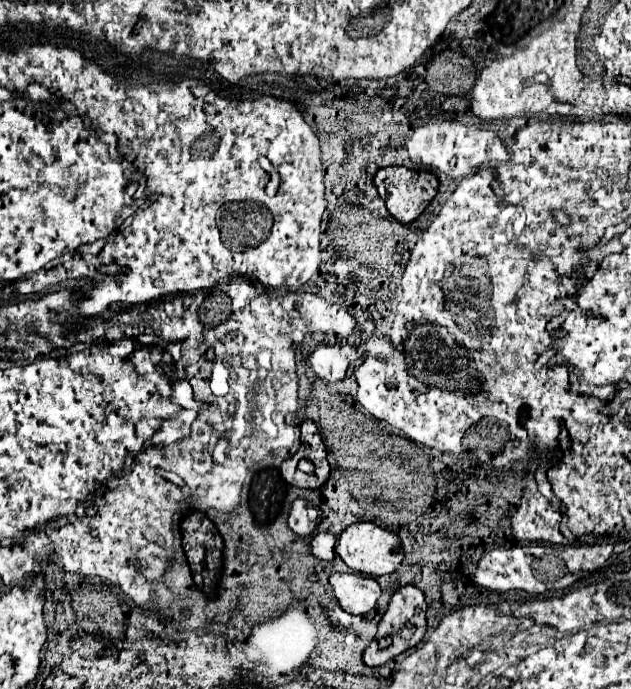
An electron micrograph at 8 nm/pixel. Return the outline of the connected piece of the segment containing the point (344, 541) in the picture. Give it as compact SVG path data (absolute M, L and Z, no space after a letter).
M360 521L346 527L344 533L338 537L336 551L350 569L360 571L364 575L374 575L374 577L394 573L402 565L402 559L404 559L404 549L398 535L368 521Z

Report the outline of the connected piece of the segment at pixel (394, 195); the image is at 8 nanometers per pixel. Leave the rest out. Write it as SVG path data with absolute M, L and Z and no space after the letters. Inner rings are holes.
M394 167L386 183L386 207L390 215L404 225L418 219L438 193L438 179L428 171L410 171L406 167Z

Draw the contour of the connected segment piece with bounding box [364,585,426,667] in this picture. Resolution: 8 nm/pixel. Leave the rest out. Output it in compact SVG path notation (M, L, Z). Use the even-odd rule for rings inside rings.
M406 585L406 587L400 587L392 599L390 599L390 605L386 609L386 613L382 615L382 621L378 625L378 633L376 633L376 641L370 643L370 647L364 651L364 663L368 667L378 667L378 665L384 665L388 663L390 659L394 659L396 655L412 649L414 645L418 645L422 641L426 633L426 601L424 601L424 593L414 587L414 585ZM384 637L390 637L392 643L386 647L386 649L380 649L378 645L378 639L384 639Z

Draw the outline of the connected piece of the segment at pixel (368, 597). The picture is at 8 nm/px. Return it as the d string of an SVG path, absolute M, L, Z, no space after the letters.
M334 573L330 577L330 583L340 607L350 615L364 615L372 611L382 595L378 581L364 575Z

